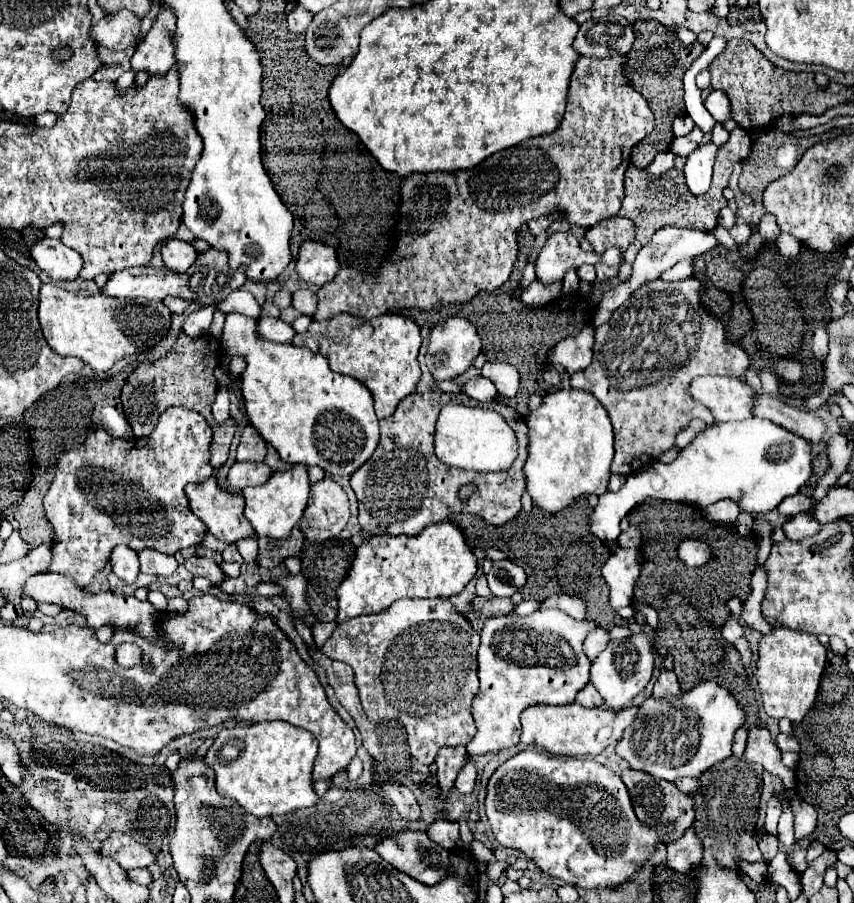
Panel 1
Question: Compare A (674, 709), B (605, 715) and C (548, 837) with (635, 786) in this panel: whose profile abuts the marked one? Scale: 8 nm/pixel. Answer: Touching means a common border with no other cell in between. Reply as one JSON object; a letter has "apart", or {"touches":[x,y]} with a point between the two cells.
{"A":{"touches":[651,774]},"B":"apart","C":{"touches":[641,819]}}

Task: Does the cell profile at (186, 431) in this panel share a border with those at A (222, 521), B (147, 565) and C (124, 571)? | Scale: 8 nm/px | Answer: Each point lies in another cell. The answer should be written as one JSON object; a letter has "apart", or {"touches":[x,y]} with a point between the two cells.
{"A":{"touches":[188,500]},"B":{"touches":[156,549]},"C":{"touches":[122,544]}}

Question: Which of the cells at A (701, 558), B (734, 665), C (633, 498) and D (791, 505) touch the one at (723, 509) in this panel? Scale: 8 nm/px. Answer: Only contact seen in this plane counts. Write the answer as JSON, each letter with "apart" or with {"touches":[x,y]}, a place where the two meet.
{"A":"apart","B":{"touches":[714,522]},"C":{"touches":[725,499]},"D":"apart"}

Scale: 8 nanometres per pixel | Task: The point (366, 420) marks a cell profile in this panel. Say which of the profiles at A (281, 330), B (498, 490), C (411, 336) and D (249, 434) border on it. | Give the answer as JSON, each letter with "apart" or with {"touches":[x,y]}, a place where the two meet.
{"A":{"touches":[267,338]},"B":{"touches":[373,452]},"C":{"touches":[341,373]},"D":{"touches":[258,432]}}

